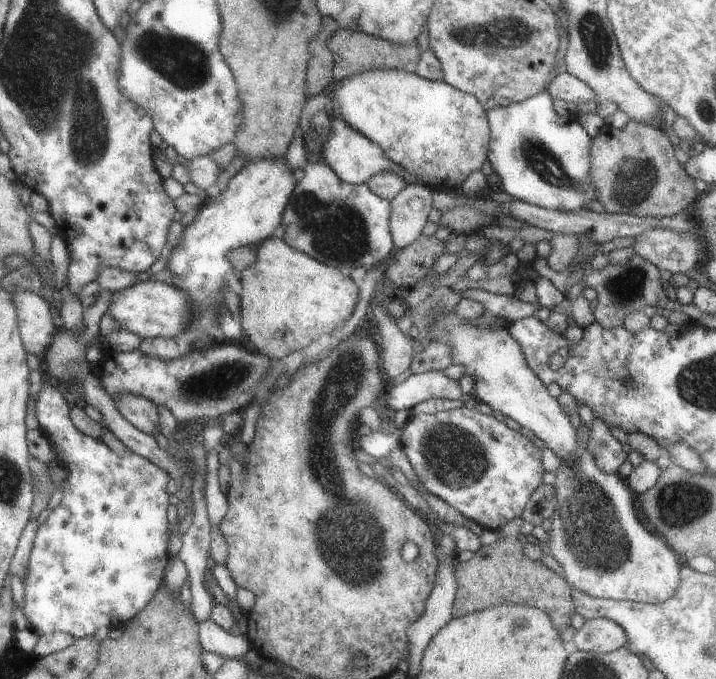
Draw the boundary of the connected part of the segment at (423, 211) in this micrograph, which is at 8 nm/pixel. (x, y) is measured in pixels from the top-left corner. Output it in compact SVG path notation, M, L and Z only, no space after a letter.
M416 183L406 184L389 201L388 227L394 250L413 242L431 212L432 191Z

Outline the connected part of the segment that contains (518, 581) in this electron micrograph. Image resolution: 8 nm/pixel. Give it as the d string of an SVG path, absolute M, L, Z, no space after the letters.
M509 524L509 528L503 528L495 542L481 545L471 558L454 564L456 591L452 616L458 617L497 604L521 604L543 611L559 633L570 625L574 612L572 590L564 578L545 567L541 561L528 559L515 536L515 524Z

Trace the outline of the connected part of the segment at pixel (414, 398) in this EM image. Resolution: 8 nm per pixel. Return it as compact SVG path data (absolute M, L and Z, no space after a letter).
M430 370L412 374L399 385L388 385L382 403L394 412L410 410L427 399L455 399L460 397L459 382L442 374L442 370Z

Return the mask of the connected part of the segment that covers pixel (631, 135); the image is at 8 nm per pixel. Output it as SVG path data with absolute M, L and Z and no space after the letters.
M627 121L621 129L597 133L589 147L589 176L597 208L656 219L687 210L699 195L693 179L677 163L673 153L673 145L659 127Z

